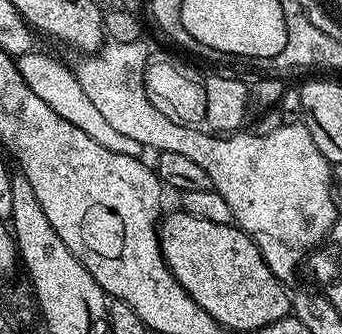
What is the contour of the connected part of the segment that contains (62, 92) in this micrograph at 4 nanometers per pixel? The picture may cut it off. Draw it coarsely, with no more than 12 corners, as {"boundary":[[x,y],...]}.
{"boundary":[[30,51],[16,58],[23,83],[99,147],[141,157],[79,87],[76,72]]}

